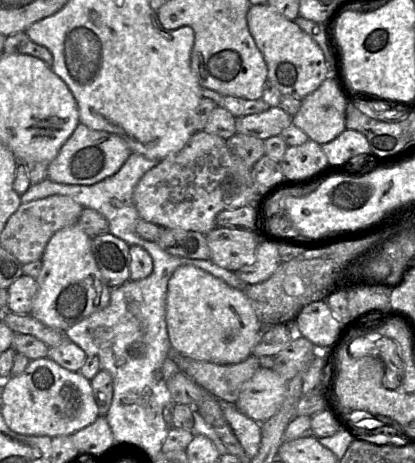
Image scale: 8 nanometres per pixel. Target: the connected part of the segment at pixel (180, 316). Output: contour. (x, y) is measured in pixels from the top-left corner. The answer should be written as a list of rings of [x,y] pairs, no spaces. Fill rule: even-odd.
[[[192,265],[179,266],[168,283],[167,334],[174,352],[196,360],[236,364],[252,355],[264,325],[246,294]]]

